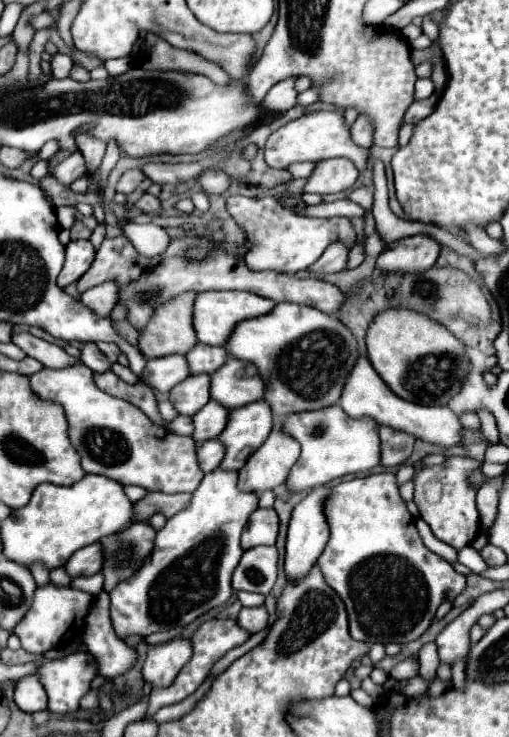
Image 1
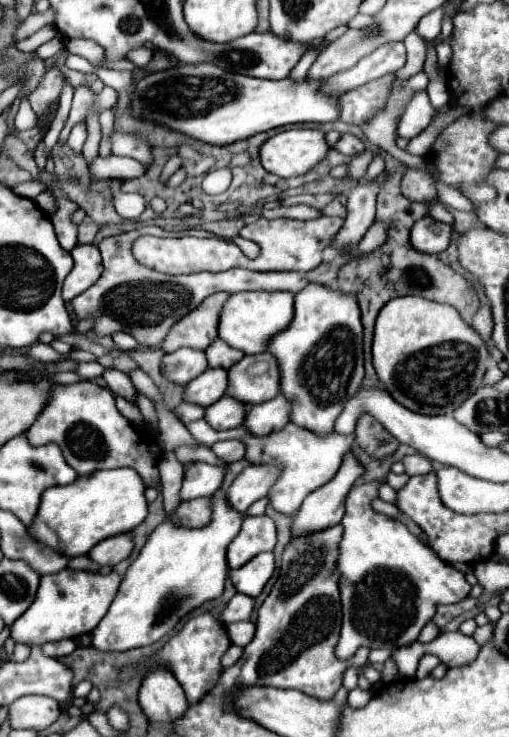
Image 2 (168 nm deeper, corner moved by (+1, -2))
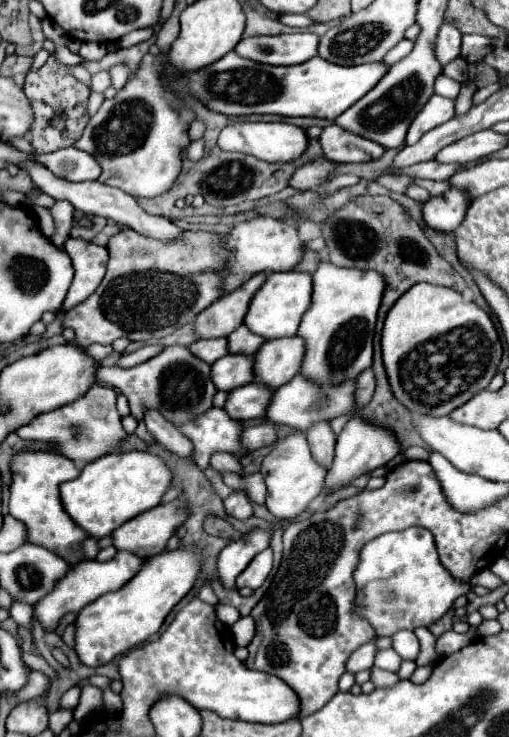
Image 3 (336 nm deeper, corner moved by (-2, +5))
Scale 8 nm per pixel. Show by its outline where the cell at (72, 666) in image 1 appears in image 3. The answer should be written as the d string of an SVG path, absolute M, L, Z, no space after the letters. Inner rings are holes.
M13 602L10 608L10 617L22 627L32 631L31 618L33 615L33 608L30 605L23 604L21 602Z

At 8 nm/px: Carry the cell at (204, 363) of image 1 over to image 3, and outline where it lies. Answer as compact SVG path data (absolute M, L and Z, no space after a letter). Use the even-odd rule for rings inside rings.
M239 326L235 332L231 332L227 336L227 348L229 354L247 354L253 356L259 350L259 344L263 344L265 340L255 336L253 332L247 332L245 326Z

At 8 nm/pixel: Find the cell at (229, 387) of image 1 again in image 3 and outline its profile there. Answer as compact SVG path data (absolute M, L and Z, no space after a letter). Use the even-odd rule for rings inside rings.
M295 336L285 340L267 340L253 354L255 380L275 390L299 374L299 360L303 360L303 340Z

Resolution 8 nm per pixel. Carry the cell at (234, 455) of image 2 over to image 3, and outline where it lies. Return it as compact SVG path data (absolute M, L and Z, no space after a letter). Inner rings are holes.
M265 422L261 426L245 428L241 434L241 444L243 444L245 452L253 452L253 450L259 450L263 446L271 446L273 442L275 442L273 422Z

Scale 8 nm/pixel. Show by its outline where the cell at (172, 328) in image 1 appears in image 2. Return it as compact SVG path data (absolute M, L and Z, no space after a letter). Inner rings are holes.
M216 293L210 295L196 311L188 313L180 319L168 333L162 349L172 353L182 347L204 349L208 343L214 343L218 337L218 321L220 321L220 307L228 301L230 293Z

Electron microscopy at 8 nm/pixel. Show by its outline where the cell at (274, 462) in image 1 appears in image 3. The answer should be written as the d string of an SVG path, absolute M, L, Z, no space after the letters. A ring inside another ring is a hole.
M235 490L231 496L225 498L225 510L227 510L227 514L231 514L231 516L235 516L239 520L245 520L245 518L249 518L253 514L251 500L243 490Z

